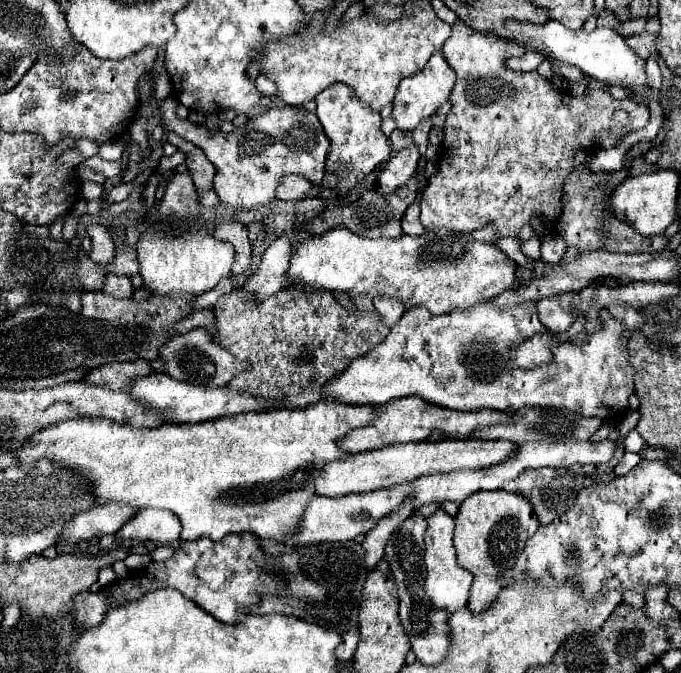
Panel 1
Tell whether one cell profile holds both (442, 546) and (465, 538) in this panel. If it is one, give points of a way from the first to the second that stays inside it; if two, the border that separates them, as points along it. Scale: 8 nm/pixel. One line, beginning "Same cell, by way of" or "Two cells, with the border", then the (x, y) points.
Two cells, with the border (455, 518), (453, 542), (457, 562), (460, 567), (463, 567), (473, 575), (467, 606)

